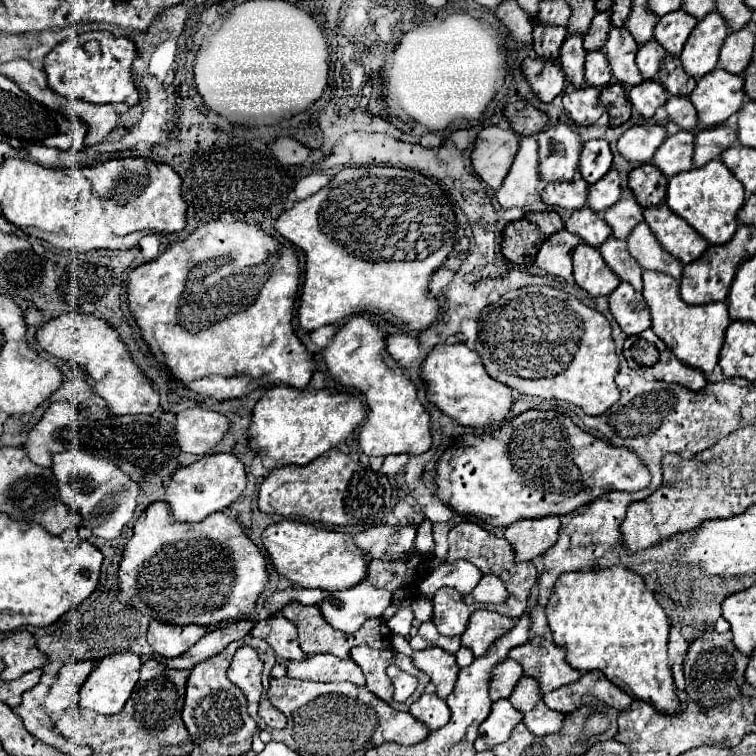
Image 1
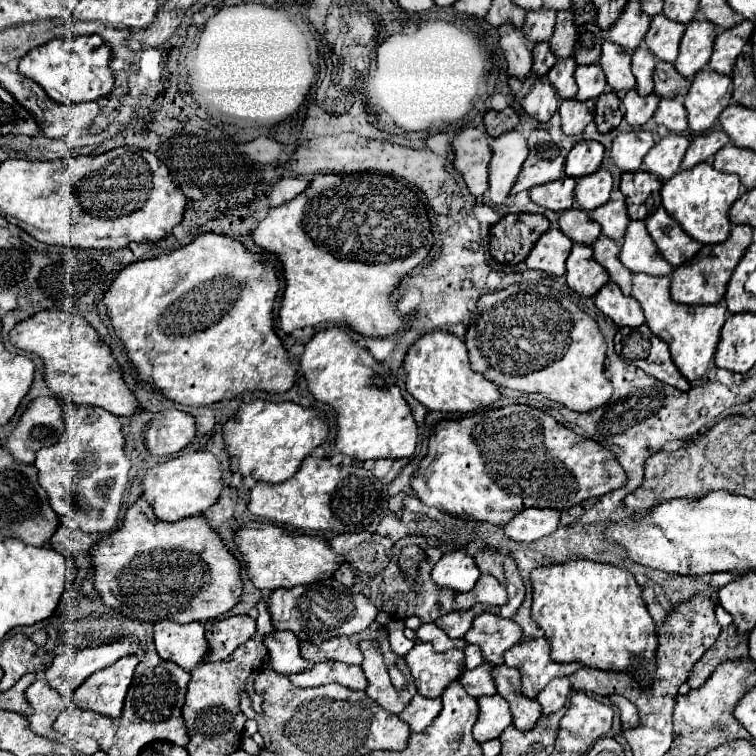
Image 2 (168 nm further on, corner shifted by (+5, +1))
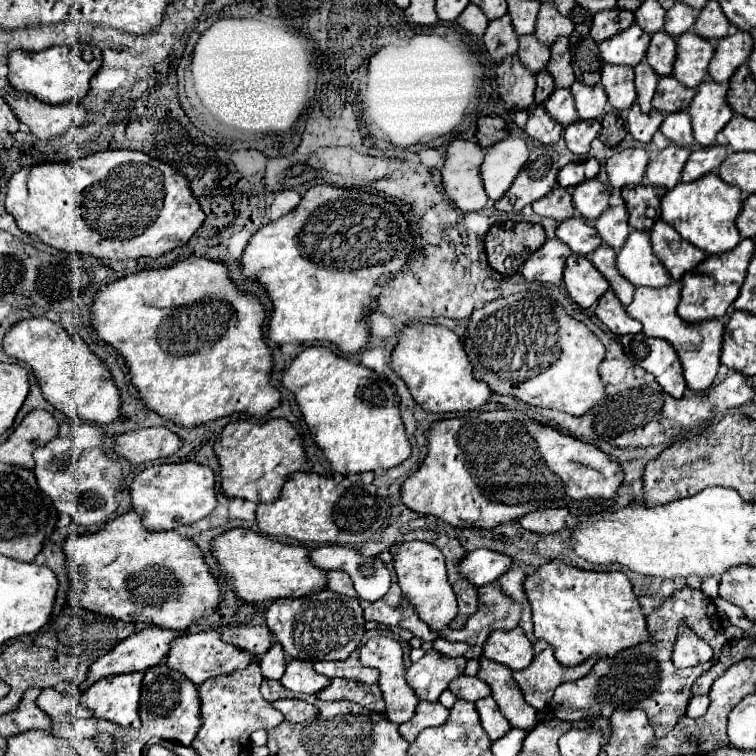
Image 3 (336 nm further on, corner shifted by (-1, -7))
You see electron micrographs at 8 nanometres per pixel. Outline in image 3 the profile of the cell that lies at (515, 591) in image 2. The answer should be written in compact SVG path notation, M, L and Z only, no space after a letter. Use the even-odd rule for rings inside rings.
M488 583L480 587L480 607L478 611L466 621L462 629L448 629L444 639L448 641L462 641L472 645L484 645L488 635L494 629L514 629L520 623L520 605L504 595L500 583Z

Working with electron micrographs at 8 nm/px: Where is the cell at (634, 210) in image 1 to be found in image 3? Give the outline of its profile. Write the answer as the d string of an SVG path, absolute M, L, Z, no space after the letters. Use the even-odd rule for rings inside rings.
M608 207L596 221L594 227L598 231L598 235L602 237L602 243L612 247L614 251L618 251L624 241L630 235L630 225L628 225L628 211L626 207Z

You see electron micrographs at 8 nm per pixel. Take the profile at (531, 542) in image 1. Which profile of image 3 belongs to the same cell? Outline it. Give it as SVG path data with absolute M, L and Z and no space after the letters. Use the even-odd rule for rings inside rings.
M568 509L532 511L520 519L520 525L526 531L538 533L538 535L550 535L550 533L558 533L566 527L566 515L568 515Z

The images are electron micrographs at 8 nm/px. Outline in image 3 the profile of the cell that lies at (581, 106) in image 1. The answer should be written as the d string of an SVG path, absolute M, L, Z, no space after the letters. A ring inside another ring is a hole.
M574 121L564 129L566 145L576 155L586 155L590 151L592 139L600 133L600 121Z

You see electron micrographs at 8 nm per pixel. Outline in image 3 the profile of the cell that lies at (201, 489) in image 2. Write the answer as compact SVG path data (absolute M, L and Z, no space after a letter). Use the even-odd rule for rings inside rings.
M192 461L152 465L144 469L130 485L132 509L142 517L142 523L148 531L178 529L182 525L200 521L214 511L214 507L218 505L214 483L214 471L206 465Z

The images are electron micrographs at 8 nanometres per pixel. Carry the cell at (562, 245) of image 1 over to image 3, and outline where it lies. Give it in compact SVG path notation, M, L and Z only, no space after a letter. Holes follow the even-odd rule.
M548 239L536 253L528 257L528 261L522 265L522 275L532 281L546 281L560 285L566 259L572 255L570 247L564 245L558 239Z

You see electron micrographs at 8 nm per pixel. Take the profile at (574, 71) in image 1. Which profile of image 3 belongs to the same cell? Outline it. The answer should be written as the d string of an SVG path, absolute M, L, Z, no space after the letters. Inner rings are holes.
M568 87L554 89L554 93L544 103L544 107L564 127L570 125L570 123L574 123L574 121L578 121L576 107L574 107L574 101L572 101L572 91Z

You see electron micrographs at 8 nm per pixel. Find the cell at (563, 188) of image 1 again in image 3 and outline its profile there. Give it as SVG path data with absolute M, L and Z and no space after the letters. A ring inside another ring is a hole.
M564 187L552 189L546 197L532 203L532 209L534 209L534 213L538 213L542 217L552 217L556 221L564 221L564 219L574 215L572 195Z

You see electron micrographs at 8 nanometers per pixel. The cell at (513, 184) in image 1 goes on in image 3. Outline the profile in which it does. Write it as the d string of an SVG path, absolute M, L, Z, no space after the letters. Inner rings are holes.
M506 137L504 141L486 147L486 157L482 163L482 181L488 197L500 201L524 163L528 161L528 145L522 137Z

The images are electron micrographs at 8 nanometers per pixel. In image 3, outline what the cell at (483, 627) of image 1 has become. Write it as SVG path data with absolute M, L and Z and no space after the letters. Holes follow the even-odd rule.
M516 627L512 631L494 631L484 643L482 657L502 663L512 671L518 671L530 665L534 657L534 649L532 643L526 639L524 631Z

